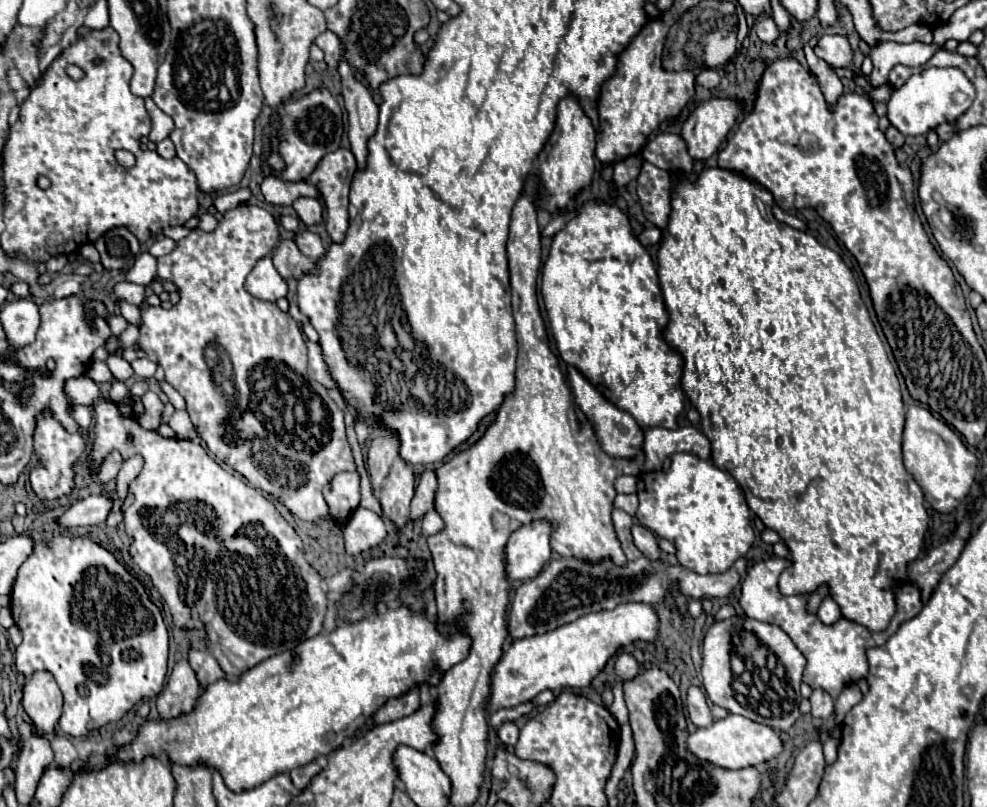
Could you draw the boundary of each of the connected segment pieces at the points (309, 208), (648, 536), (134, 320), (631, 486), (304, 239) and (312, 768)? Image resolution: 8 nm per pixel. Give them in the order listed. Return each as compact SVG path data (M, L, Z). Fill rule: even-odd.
M297 198L293 202L293 208L295 208L295 212L299 214L299 218L305 224L317 224L317 222L321 222L323 208L321 208L321 204L319 204L317 198Z
M635 524L635 526L631 528L631 534L633 534L635 546L637 546L643 554L647 554L647 558L651 558L651 560L657 560L657 558L659 558L659 546L657 546L655 534L653 534L651 530L647 530L647 528L641 526L641 524Z
M121 302L121 316L129 322L129 324L135 324L139 326L141 324L141 312L135 304L129 304L129 302Z
M619 476L615 480L615 490L617 492L635 492L637 488L637 478L635 476Z
M309 230L297 234L295 244L297 244L297 248L299 248L307 258L311 258L311 260L319 260L319 258L325 254L325 246L323 246L321 238L319 238L317 234L309 232Z
M311 762L311 764L305 764L305 766L299 766L299 768L291 770L291 772L289 772L289 778L291 778L291 782L293 782L299 790L303 790L319 770L321 770L321 768L319 768L315 762Z

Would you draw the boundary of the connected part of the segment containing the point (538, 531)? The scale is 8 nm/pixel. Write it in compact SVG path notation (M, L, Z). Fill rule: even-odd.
M531 522L517 528L505 544L507 580L531 580L551 556L551 524Z

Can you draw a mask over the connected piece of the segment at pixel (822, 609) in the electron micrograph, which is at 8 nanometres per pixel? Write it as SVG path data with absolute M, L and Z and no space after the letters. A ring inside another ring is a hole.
M827 596L827 598L821 602L817 616L821 618L823 624L833 624L833 622L837 622L837 620L841 618L841 608L839 608L839 604L833 600L833 596Z

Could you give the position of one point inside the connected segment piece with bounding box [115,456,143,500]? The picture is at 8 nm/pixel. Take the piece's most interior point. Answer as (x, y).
(130, 469)

